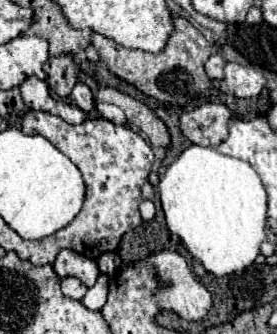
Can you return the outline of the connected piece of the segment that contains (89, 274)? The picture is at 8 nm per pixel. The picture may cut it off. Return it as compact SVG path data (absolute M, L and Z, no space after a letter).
M63 249L59 255L57 255L57 261L53 265L55 273L59 277L77 277L83 281L83 285L87 287L93 287L97 277L101 275L99 273L99 267L93 259L87 259L87 257L81 257L79 253L73 253L69 249Z

